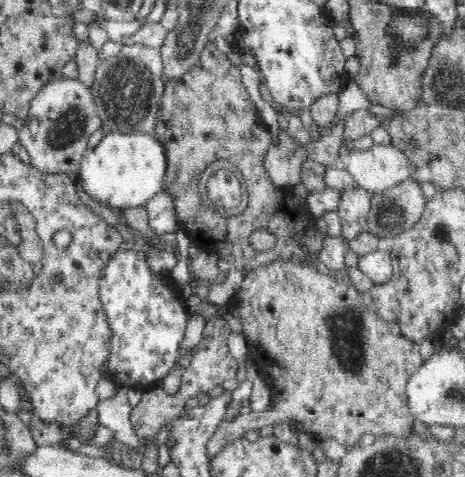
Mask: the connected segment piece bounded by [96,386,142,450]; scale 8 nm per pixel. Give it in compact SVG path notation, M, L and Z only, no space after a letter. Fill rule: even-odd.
M124 386L116 387L117 394L110 400L99 400L96 411L98 423L114 432L115 439L127 444L132 450L139 450L142 440L136 434L132 424L132 408L128 403L128 390Z

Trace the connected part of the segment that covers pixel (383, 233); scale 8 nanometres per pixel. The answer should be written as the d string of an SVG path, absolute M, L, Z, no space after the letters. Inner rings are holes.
M411 177L382 194L372 194L365 232L380 238L397 237L420 220L424 202L418 181Z

